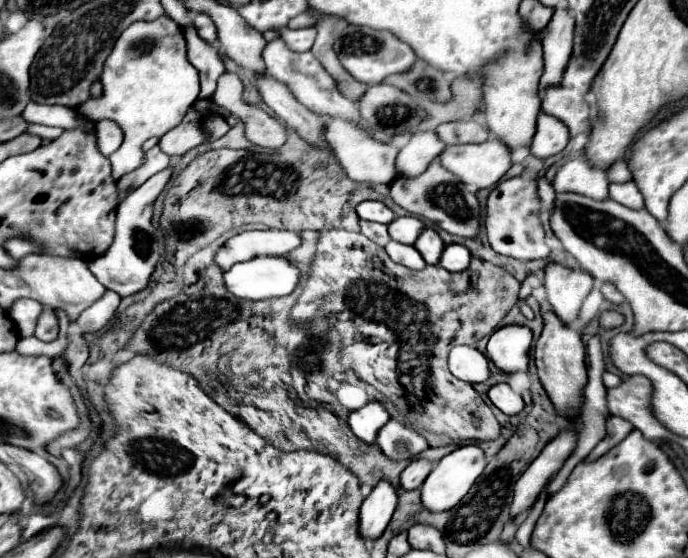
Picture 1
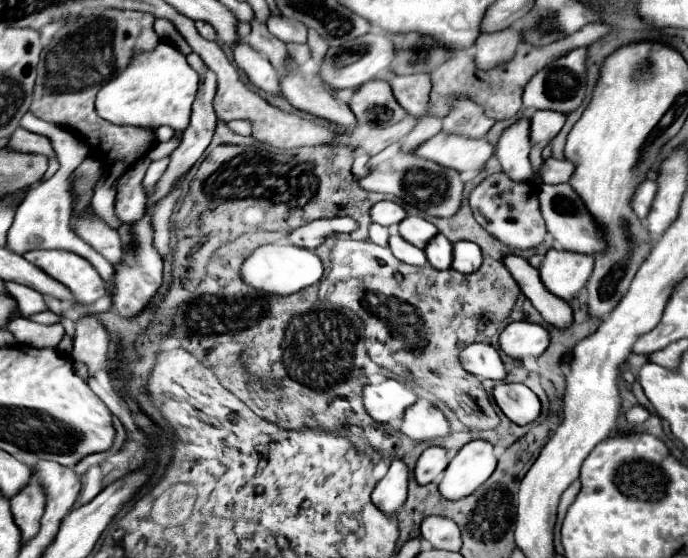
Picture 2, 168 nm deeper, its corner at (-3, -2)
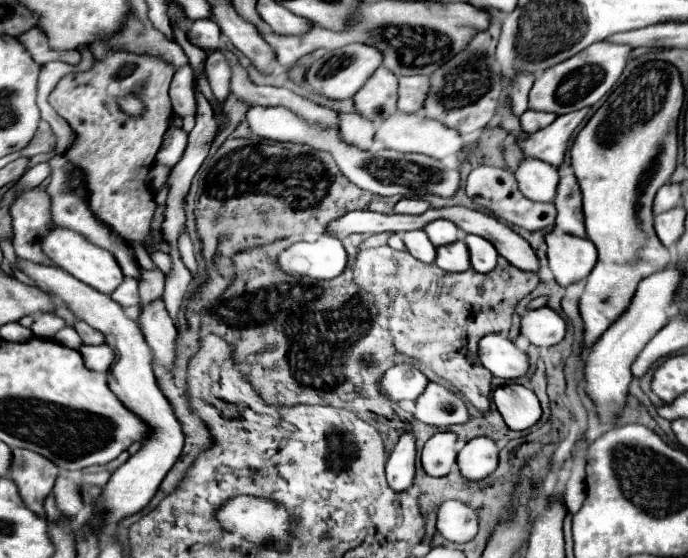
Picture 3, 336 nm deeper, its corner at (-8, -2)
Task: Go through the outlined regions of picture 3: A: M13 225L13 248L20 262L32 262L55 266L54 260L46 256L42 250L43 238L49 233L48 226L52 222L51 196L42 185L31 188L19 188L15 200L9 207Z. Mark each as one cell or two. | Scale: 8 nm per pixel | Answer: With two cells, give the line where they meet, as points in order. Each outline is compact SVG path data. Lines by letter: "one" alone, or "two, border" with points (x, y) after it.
A: one

